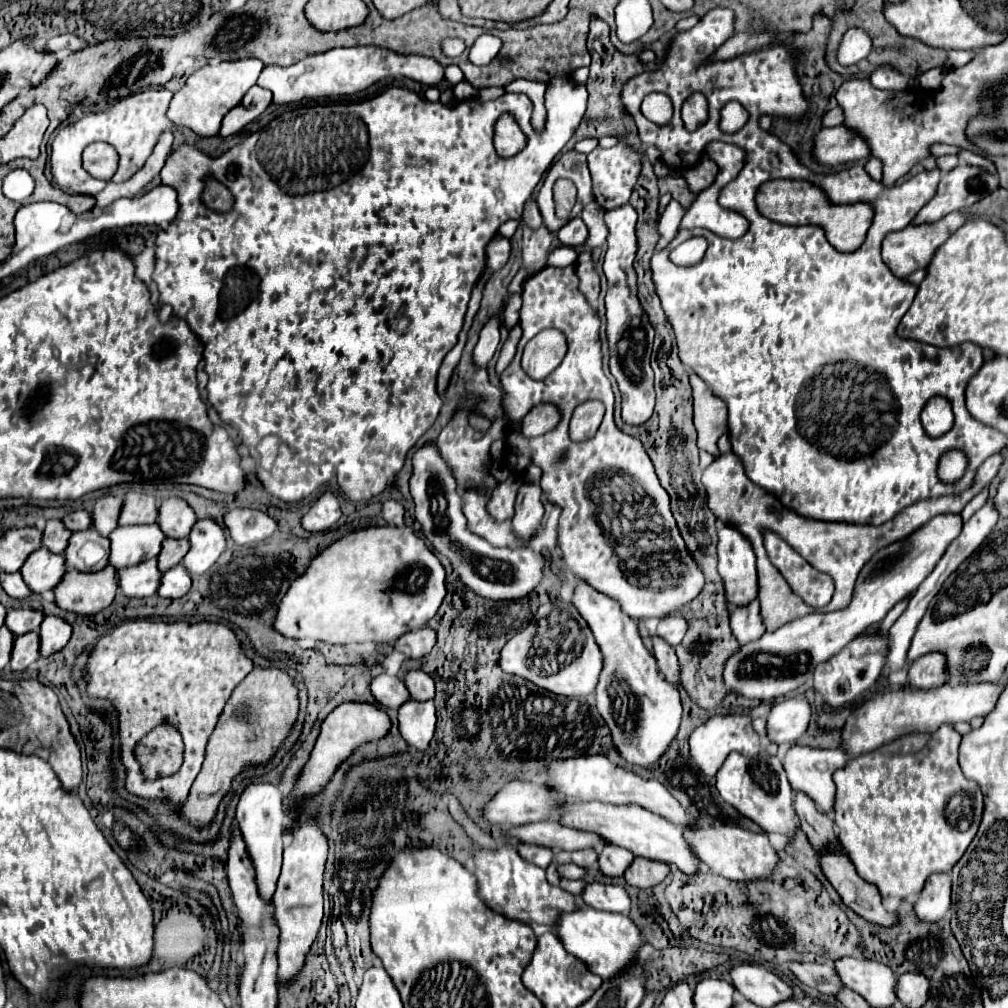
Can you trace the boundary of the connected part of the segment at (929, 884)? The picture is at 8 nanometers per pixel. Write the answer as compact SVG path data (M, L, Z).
M934 873L926 879L924 889L914 903L914 913L922 921L938 921L950 907L950 875Z

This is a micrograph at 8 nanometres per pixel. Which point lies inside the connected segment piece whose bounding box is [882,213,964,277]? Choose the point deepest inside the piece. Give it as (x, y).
(905, 251)

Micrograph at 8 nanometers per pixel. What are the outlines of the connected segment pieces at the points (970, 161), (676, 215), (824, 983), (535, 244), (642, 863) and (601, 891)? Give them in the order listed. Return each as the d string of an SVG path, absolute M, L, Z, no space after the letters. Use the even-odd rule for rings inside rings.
M962 149L959 157L961 159L960 165L978 166L989 172L996 173L996 169L992 161L969 150Z
M672 199L661 216L661 241L658 241L656 249L663 249L675 237L685 211L678 201Z
M790 961L788 969L798 977L798 981L802 981L804 985L826 993L826 995L834 995L842 983L838 981L838 975L834 973L832 965L822 965L822 963L798 963L798 961Z
M542 225L538 231L530 231L524 227L524 241L522 241L522 269L528 271L528 275L538 273L538 269L546 267L546 257L550 253L552 235Z
M634 857L630 867L624 871L624 879L632 887L648 889L648 887L654 887L660 881L664 881L668 873L670 873L670 867L666 863L662 863L662 861Z
M588 883L582 891L582 899L588 907L612 913L628 913L630 897L620 885L604 885L604 883Z

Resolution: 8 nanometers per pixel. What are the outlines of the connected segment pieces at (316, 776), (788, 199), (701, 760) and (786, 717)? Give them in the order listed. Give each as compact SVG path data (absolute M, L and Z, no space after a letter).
M354 701L338 705L324 719L320 735L316 739L316 745L314 745L314 749L310 753L308 763L300 771L300 775L298 775L294 787L290 789L290 793L286 793L284 809L286 809L286 815L288 815L288 823L284 827L284 835L292 835L292 831L296 829L296 823L300 821L300 815L302 815L302 809L304 809L306 801L314 799L316 795L320 795L326 789L326 785L332 781L336 769L344 761L348 761L354 755L354 751L358 747L362 747L364 743L384 739L390 733L390 727L392 727L390 717L382 709L378 709L376 705L370 705L370 703L354 703Z
M776 179L776 181L770 181L768 185L760 187L758 195L756 195L756 205L764 217L784 223L784 225L820 225L820 227L824 227L828 241L838 251L858 249L866 237L874 216L874 209L870 203L830 205L818 187L814 187L806 181L788 181L788 179Z
M714 715L690 735L690 755L696 761L696 765L702 769L702 773L710 777L718 773L718 769L724 765L724 761L732 751L744 757L756 757L760 751L760 739L754 733L748 715Z
M804 695L776 703L768 715L768 739L778 745L792 745L802 737L810 723L810 703Z

